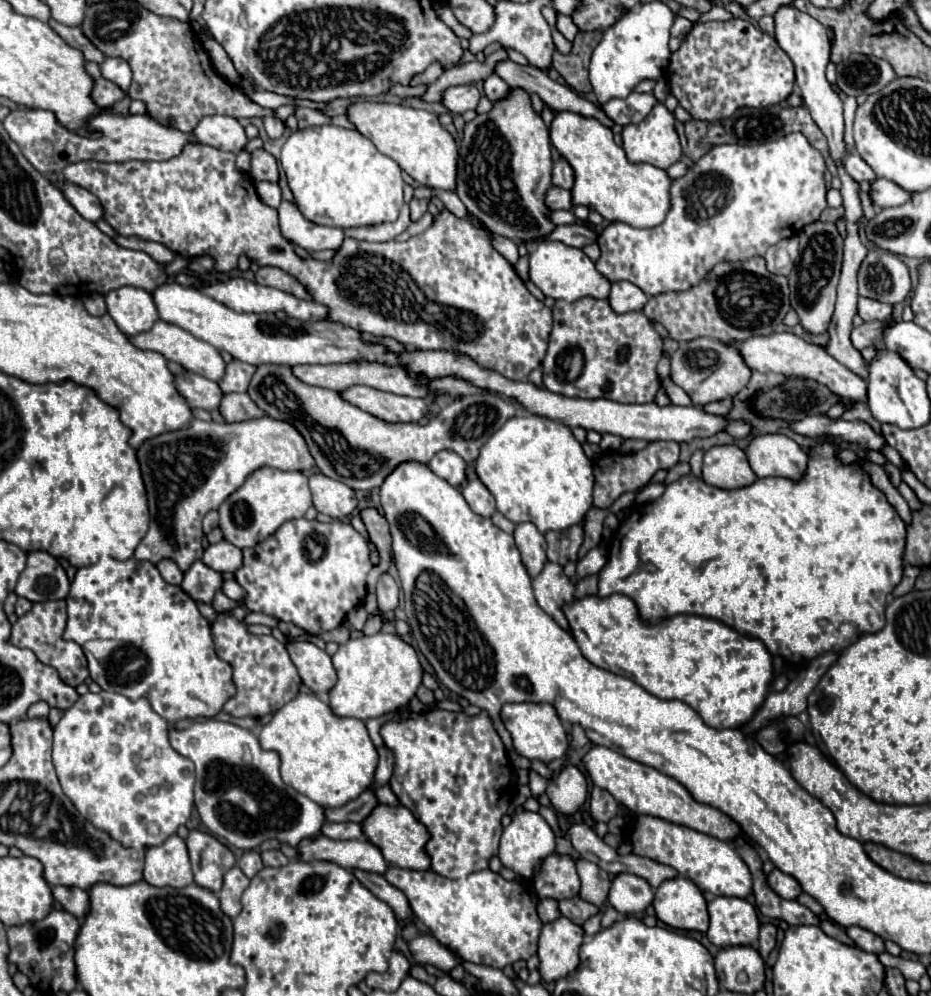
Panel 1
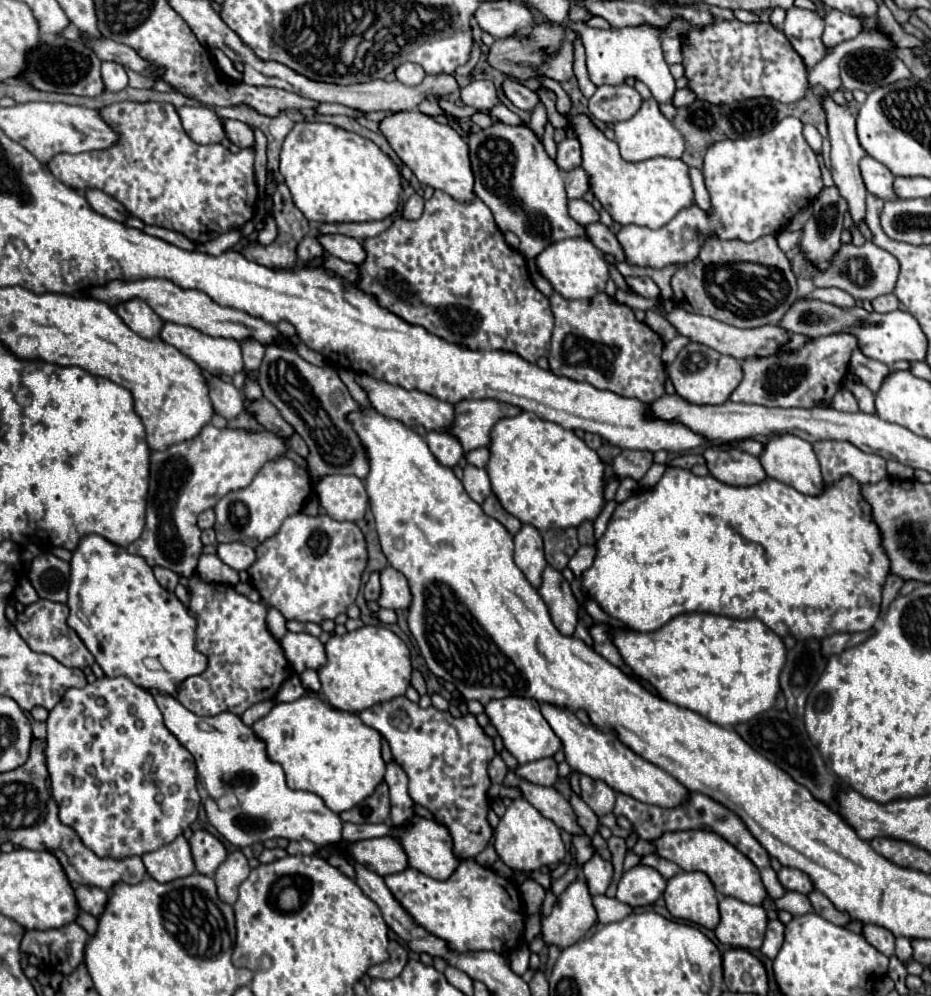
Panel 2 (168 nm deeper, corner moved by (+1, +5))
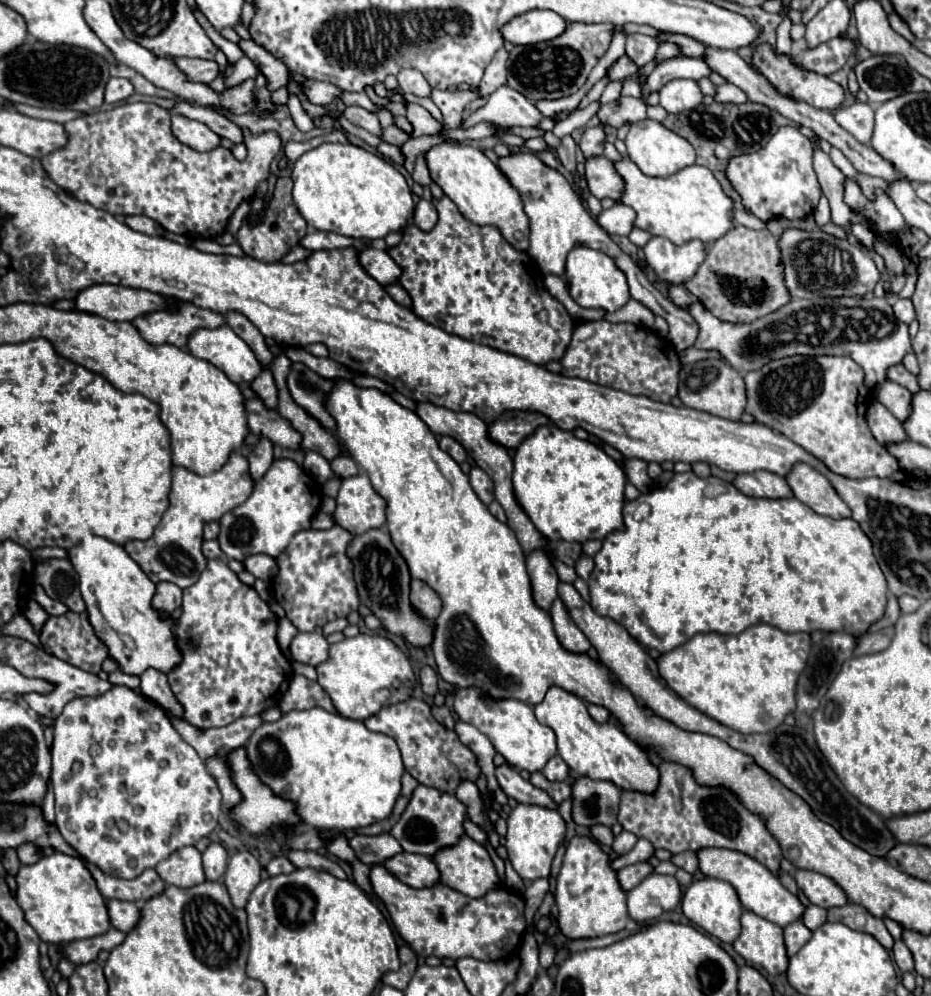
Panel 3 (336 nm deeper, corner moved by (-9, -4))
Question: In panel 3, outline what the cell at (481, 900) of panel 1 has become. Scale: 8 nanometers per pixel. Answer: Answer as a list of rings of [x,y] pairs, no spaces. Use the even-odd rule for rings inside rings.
[[[383,865],[371,867],[371,885],[389,909],[399,935],[421,957],[435,955],[439,959],[473,957],[479,961],[499,961],[519,951],[521,937],[527,927],[523,917],[523,903],[517,893],[505,887],[491,889],[479,899],[471,899],[443,883],[413,889],[395,879]],[[511,901],[519,901],[519,905]]]

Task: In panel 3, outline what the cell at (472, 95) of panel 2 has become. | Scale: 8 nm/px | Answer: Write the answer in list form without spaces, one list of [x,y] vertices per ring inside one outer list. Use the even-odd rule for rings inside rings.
[[[503,85],[487,97],[487,103],[479,107],[471,117],[464,119],[460,127],[466,129],[481,121],[491,121],[507,127],[533,127],[541,121],[539,111],[519,91]]]

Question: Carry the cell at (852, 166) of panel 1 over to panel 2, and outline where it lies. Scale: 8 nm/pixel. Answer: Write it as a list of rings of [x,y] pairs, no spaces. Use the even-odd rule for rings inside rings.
[[[865,156],[861,160],[861,174],[865,180],[865,186],[871,194],[879,196],[881,200],[893,200],[897,198],[895,190],[893,190],[893,180],[895,176],[891,174],[891,170],[887,166],[883,166],[881,162],[877,162],[871,156]]]

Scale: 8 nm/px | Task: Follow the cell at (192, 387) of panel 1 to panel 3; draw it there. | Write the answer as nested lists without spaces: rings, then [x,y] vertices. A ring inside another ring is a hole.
[[[245,399],[247,409],[247,423],[253,435],[265,435],[275,445],[299,449],[299,433],[295,433],[277,411],[267,409],[259,399]]]

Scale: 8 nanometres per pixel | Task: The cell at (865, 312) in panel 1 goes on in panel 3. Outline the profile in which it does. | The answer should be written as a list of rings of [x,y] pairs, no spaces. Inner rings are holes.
[[[895,299],[893,301],[893,313],[895,313],[895,317],[899,319],[899,321],[903,321],[903,323],[911,323],[913,319],[915,319],[915,311],[913,311],[913,303],[911,303],[911,299]]]

